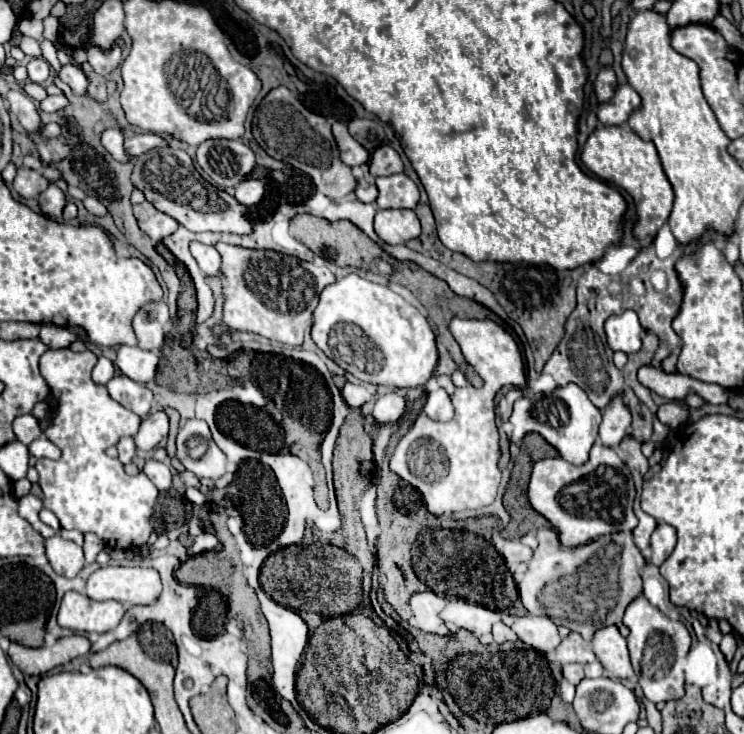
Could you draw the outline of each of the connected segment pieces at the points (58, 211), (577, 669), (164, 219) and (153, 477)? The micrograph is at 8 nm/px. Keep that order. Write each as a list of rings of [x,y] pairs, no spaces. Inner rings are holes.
[[[50,183],[48,189],[44,193],[40,193],[38,203],[40,203],[40,209],[42,209],[42,213],[46,217],[60,219],[62,217],[62,207],[66,205],[66,197],[64,197],[64,193],[56,185]]]
[[[564,665],[564,677],[566,677],[572,685],[578,685],[578,681],[584,677],[582,665]]]
[[[148,201],[134,205],[134,217],[138,221],[138,227],[146,235],[150,235],[154,241],[162,241],[164,237],[168,237],[170,233],[174,233],[178,229],[178,223],[172,217],[154,209]]]
[[[148,459],[142,473],[146,473],[150,477],[150,481],[160,489],[160,491],[168,491],[170,485],[172,485],[172,475],[170,475],[170,469],[156,461],[156,459]]]

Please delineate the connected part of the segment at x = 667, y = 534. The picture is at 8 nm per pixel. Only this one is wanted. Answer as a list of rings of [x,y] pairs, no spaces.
[[[660,523],[652,535],[652,541],[650,541],[650,547],[652,547],[650,563],[662,565],[666,561],[666,557],[670,555],[670,551],[674,549],[674,543],[676,543],[674,529],[666,523]]]

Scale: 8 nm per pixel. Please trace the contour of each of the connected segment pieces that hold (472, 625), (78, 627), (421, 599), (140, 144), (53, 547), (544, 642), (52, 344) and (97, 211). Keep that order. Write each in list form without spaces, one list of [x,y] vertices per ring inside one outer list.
[[[452,599],[446,605],[446,609],[442,611],[442,619],[446,623],[456,625],[458,629],[470,631],[474,637],[480,637],[484,633],[490,633],[490,627],[496,621],[500,621],[500,613],[490,611],[490,609],[476,605],[476,603]]]
[[[68,591],[58,611],[58,623],[60,627],[68,627],[74,631],[106,633],[118,627],[129,608],[126,603],[94,601],[82,593]]]
[[[424,591],[424,593],[416,593],[410,599],[412,605],[412,623],[424,631],[424,633],[432,633],[432,635],[450,635],[450,629],[444,625],[444,621],[440,619],[440,611],[444,609],[444,599],[434,595],[432,591]]]
[[[140,133],[140,135],[134,135],[130,139],[124,139],[124,149],[128,155],[132,157],[138,157],[154,147],[166,147],[166,139],[156,135],[156,133]]]
[[[52,535],[44,541],[46,557],[52,569],[64,577],[76,577],[78,571],[84,567],[84,553],[82,547],[74,541],[62,539],[60,535]]]
[[[536,615],[518,617],[512,623],[512,631],[524,645],[534,647],[540,653],[550,653],[560,645],[560,635],[550,617]]]
[[[42,325],[40,327],[40,339],[50,347],[50,349],[62,349],[62,347],[68,347],[76,335],[70,333],[68,329],[62,329],[62,327],[50,327],[50,325]]]
[[[86,197],[84,199],[84,207],[92,213],[92,215],[98,215],[98,217],[104,217],[108,211],[106,211],[106,207],[98,201],[98,199],[94,199],[94,197]]]

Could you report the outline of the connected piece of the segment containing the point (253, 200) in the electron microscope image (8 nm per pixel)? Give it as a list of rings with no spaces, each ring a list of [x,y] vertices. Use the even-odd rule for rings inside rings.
[[[244,179],[236,191],[234,191],[234,197],[244,203],[244,205],[256,205],[260,203],[262,195],[265,193],[265,184],[260,179]]]

